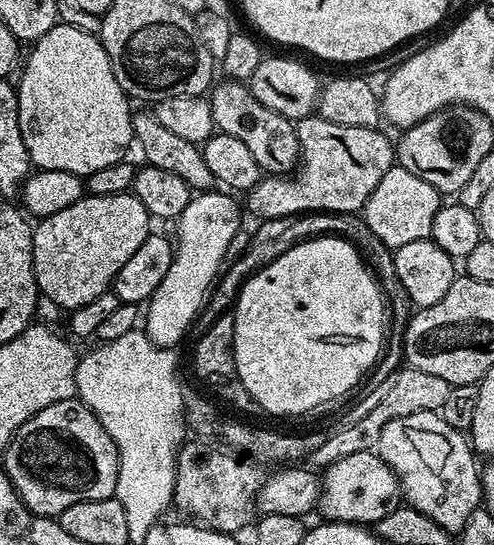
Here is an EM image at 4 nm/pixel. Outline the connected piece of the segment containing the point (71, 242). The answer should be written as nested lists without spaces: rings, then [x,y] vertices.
[[[127,191],[116,195],[91,197],[83,195],[72,207],[64,207],[64,211],[56,211],[56,215],[41,218],[34,225],[32,239],[32,259],[34,274],[38,284],[38,292],[54,305],[59,305],[65,311],[73,311],[84,307],[84,303],[92,303],[99,295],[111,292],[114,277],[136,255],[136,250],[144,239],[152,232],[150,212],[134,197],[133,192]]]

